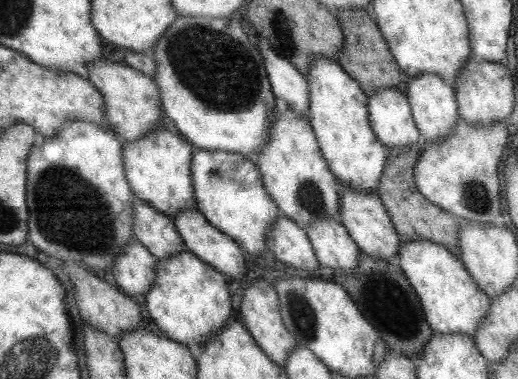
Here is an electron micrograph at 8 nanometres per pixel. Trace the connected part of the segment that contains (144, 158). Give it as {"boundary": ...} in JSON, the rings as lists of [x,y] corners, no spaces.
{"boundary":[[[163,125],[148,137],[124,143],[126,173],[137,198],[146,200],[169,217],[178,216],[185,208],[197,208],[192,160],[196,147],[180,133],[165,130]]]}

